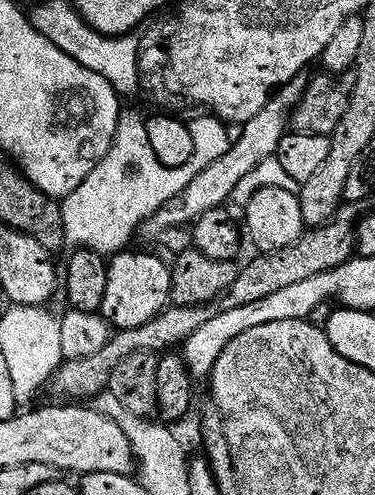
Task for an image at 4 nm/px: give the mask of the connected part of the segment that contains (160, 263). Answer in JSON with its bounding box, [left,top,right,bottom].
[101,251,171,329]

